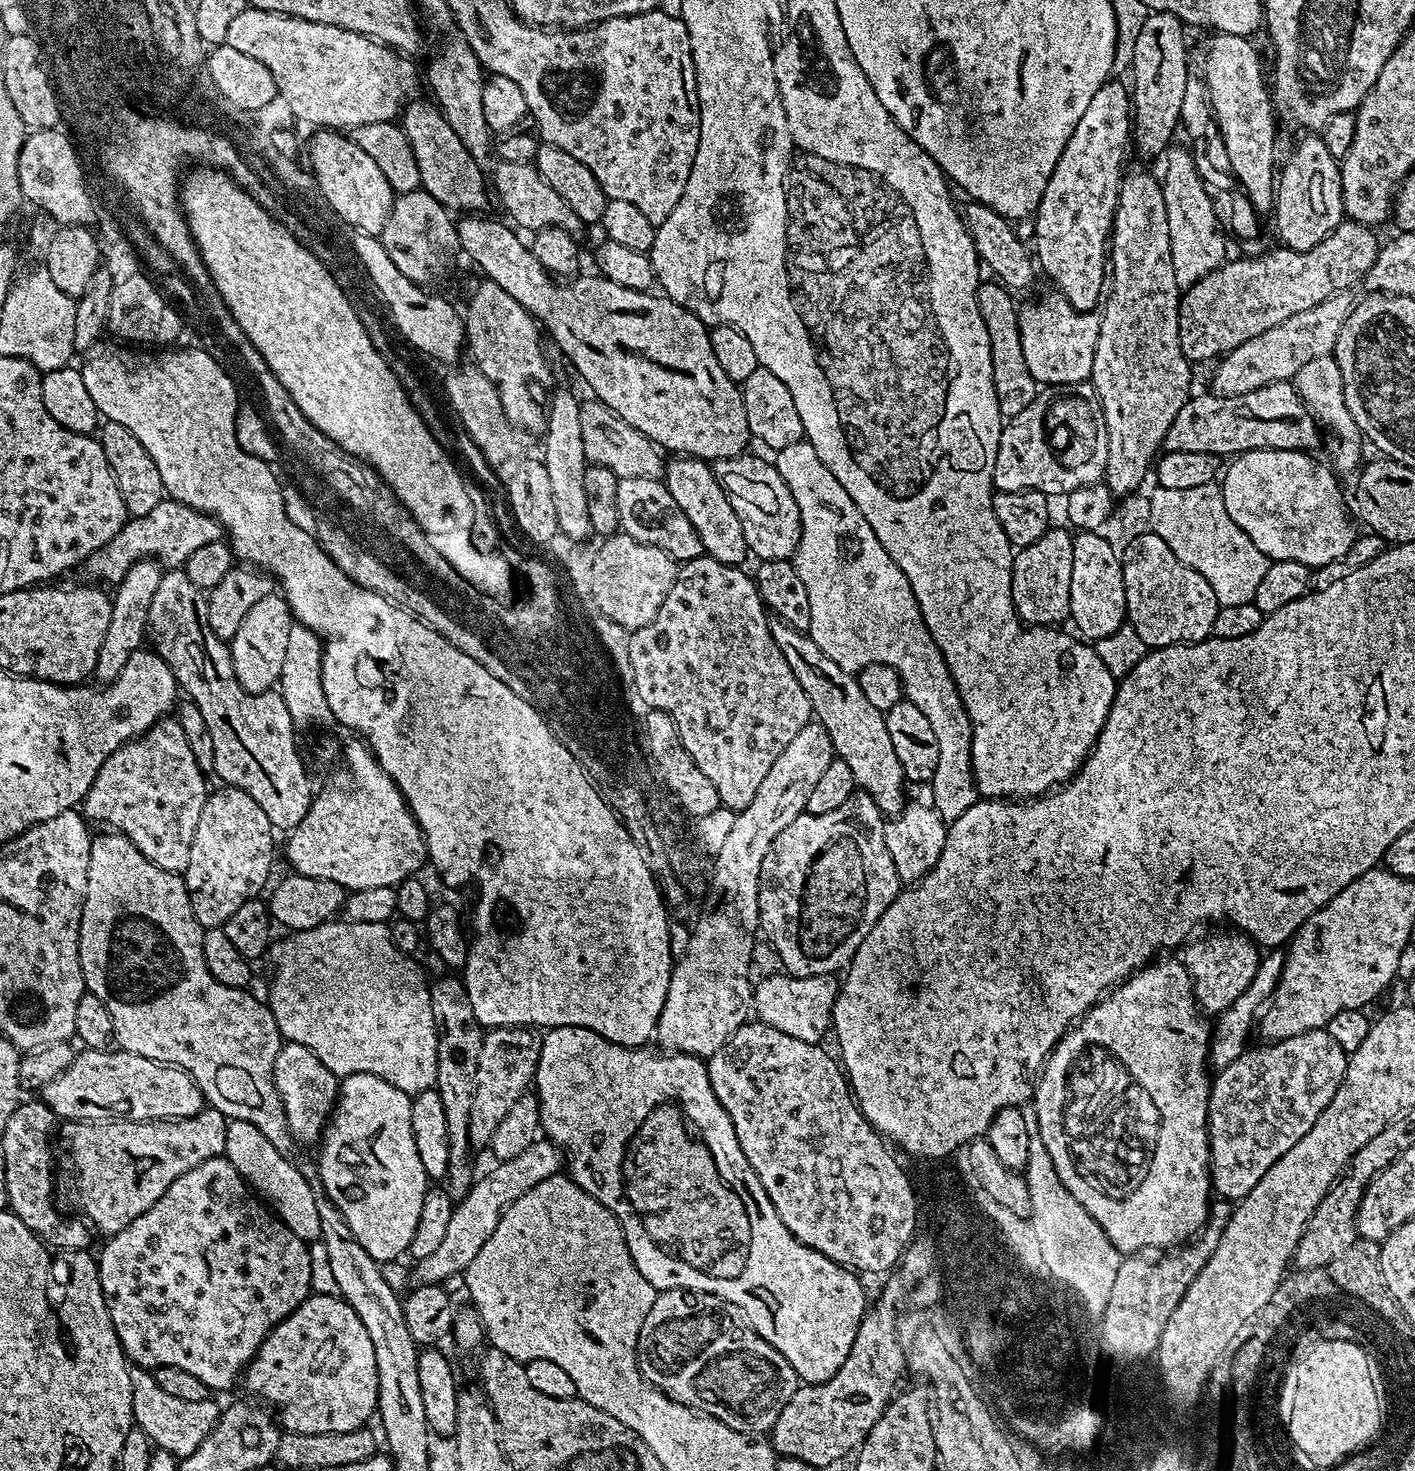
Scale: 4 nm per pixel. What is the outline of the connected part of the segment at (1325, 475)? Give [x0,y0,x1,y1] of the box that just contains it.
[1222,448,1358,570]

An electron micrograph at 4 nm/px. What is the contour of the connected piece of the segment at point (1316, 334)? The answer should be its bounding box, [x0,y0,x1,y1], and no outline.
[1211,312,1336,396]

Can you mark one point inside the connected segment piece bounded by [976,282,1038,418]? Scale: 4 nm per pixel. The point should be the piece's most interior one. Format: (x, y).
(1016, 388)

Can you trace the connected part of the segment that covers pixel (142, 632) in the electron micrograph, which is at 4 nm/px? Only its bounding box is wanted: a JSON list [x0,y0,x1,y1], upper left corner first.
[94,560,165,681]

